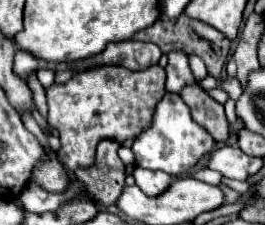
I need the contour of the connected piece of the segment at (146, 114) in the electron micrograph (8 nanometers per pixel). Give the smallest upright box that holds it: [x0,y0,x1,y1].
[46,65,166,169]

